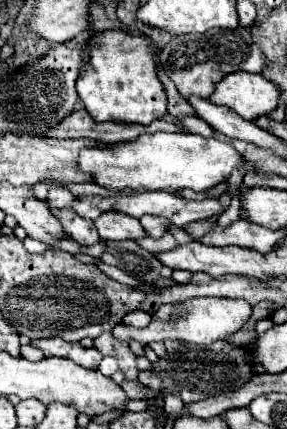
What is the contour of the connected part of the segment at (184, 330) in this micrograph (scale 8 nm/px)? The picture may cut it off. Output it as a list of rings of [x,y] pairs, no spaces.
[[[192,298],[180,304],[162,304],[158,314],[152,316],[152,322],[145,328],[135,328],[123,323],[112,330],[116,339],[124,342],[138,340],[148,344],[152,340],[182,340],[190,344],[212,344],[218,340],[230,338],[238,332],[250,318],[252,306],[246,300],[232,300],[232,298]]]

